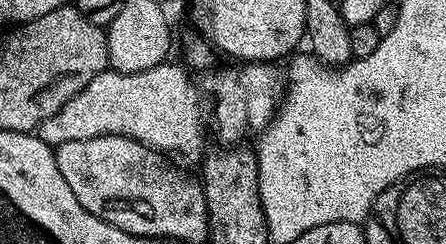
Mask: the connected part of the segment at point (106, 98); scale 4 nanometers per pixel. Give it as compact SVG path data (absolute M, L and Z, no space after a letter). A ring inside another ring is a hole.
M165 63L137 73L117 73L109 67L94 75L94 79L90 79L90 83L82 91L78 91L78 95L74 95L74 99L70 99L57 113L50 115L50 119L40 125L38 135L53 147L70 143L74 139L129 137L143 145L149 145L161 155L177 153L188 161L199 162L200 148L204 145L204 109L200 106L199 87L188 78L189 70L181 65Z

